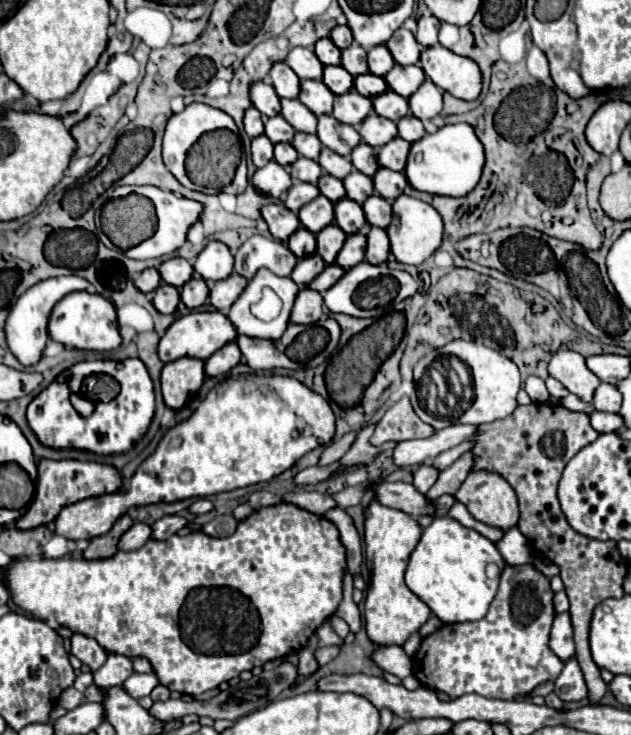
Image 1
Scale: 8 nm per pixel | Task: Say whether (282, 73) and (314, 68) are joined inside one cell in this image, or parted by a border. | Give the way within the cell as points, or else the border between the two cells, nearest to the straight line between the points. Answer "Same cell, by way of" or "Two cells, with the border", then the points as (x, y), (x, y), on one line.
Two cells, with the border (285, 61), (285, 63), (288, 64), (290, 68), (292, 68), (292, 70), (296, 73), (296, 76), (298, 76), (298, 78), (300, 78), (301, 81)

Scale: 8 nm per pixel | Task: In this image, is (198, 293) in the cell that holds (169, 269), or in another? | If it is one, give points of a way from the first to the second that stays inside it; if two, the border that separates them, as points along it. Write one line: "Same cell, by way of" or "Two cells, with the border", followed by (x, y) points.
Two cells, with the border (179, 291), (182, 289), (182, 286), (186, 284), (186, 282), (188, 282), (190, 278), (192, 278), (193, 273), (195, 273)

